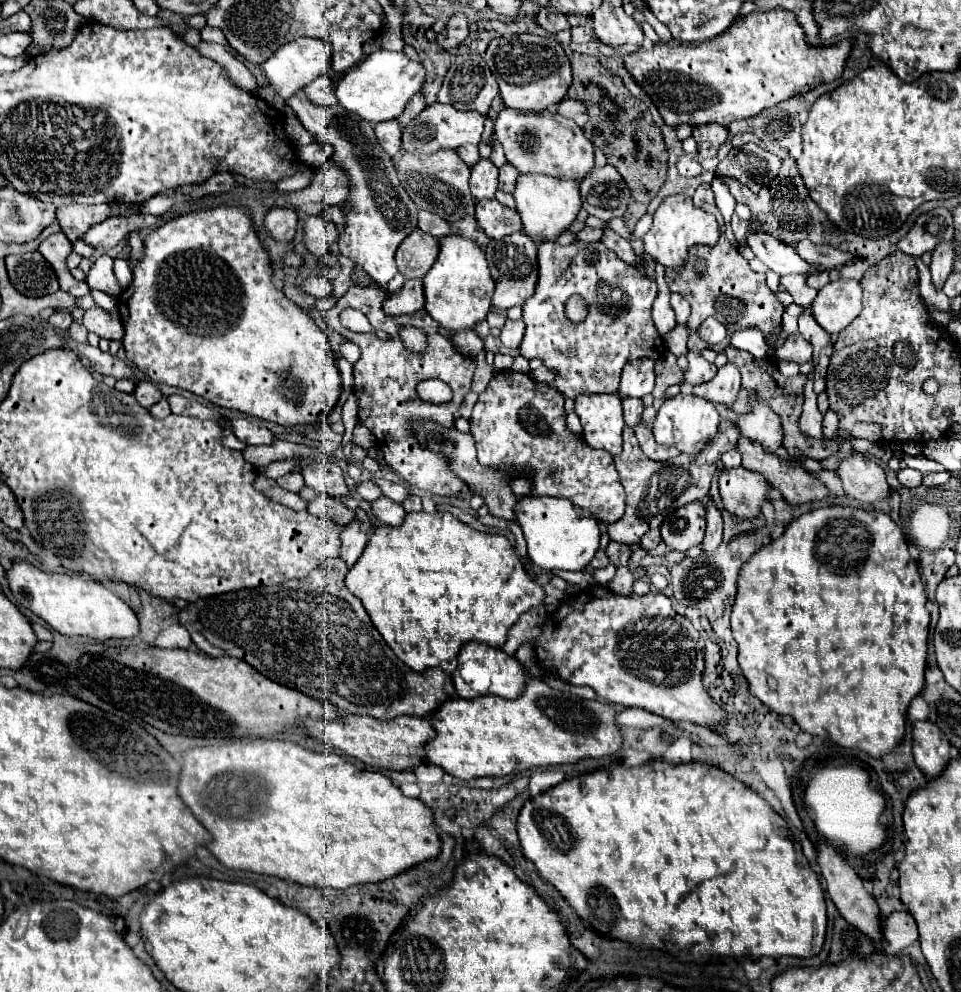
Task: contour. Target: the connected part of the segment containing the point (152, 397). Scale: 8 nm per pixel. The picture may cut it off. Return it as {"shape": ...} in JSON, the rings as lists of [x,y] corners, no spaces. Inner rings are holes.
{"shape":[[[140,380],[140,382],[136,384],[134,396],[136,396],[136,400],[138,400],[140,406],[150,408],[152,404],[156,404],[156,402],[162,398],[162,392],[160,392],[152,382],[148,382],[148,380]]]}

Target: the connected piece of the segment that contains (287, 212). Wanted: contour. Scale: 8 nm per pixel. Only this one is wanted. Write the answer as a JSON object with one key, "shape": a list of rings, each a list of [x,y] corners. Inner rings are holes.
{"shape":[[[270,208],[264,216],[264,228],[266,232],[280,240],[280,242],[292,242],[294,232],[298,226],[298,214],[292,208]]]}

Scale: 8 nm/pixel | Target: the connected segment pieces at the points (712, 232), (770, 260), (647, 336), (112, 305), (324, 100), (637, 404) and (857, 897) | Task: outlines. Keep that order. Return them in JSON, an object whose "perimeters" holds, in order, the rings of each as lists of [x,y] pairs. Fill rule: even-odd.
{"perimeters":[[[[668,196],[656,210],[652,228],[642,238],[644,252],[652,256],[664,268],[680,268],[688,258],[688,250],[698,244],[716,244],[718,242],[718,222],[712,214],[696,208],[690,196]]],[[[748,234],[748,246],[752,248],[752,252],[776,274],[784,276],[784,274],[798,274],[808,278],[810,274],[816,272],[824,272],[824,266],[812,264],[802,260],[790,246],[774,240],[768,234]]],[[[602,242],[586,244],[586,250],[580,250],[580,244],[570,244],[570,248],[574,248],[574,254],[560,254],[560,258],[556,258],[556,274],[540,274],[542,280],[548,280],[548,278],[554,280],[556,276],[562,276],[558,284],[536,286],[536,292],[522,306],[524,310],[522,320],[526,322],[526,334],[520,344],[520,354],[528,360],[540,358],[546,368],[554,370],[556,372],[554,386],[566,398],[574,400],[578,394],[614,394],[618,392],[620,374],[626,362],[632,362],[638,358],[658,360],[666,350],[664,340],[658,334],[652,320],[652,304],[654,304],[654,298],[658,296],[658,286],[648,276],[642,276],[640,270],[636,270],[634,266],[622,262]],[[572,294],[580,294],[588,304],[588,316],[578,324],[570,322],[570,318],[566,316],[566,300]]],[[[92,292],[96,304],[102,304],[102,308],[110,314],[114,314],[114,318],[120,318],[120,312],[118,312],[118,306],[116,306],[116,298],[108,296],[108,294],[102,294],[102,292]]],[[[322,74],[312,84],[308,84],[304,88],[304,94],[306,94],[308,100],[312,100],[312,102],[316,102],[320,106],[330,106],[330,104],[336,104],[338,102],[334,98],[334,82],[326,74]]],[[[622,398],[622,406],[624,406],[624,420],[626,426],[634,428],[640,424],[640,416],[644,410],[644,404],[640,398]]],[[[820,846],[818,850],[818,866],[820,872],[826,880],[826,890],[828,896],[832,898],[832,902],[836,904],[840,916],[852,924],[854,928],[858,928],[862,934],[866,934],[868,938],[872,938],[874,946],[878,946],[882,942],[882,922],[880,922],[880,908],[874,900],[874,896],[870,896],[870,892],[864,888],[864,882],[860,880],[860,876],[852,870],[852,866],[830,846]]]]}

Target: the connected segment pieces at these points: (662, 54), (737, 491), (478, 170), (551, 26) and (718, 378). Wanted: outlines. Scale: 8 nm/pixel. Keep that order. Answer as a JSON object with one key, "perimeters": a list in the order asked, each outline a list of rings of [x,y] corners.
{"perimeters":[[[[768,10],[768,12],[752,12],[748,16],[740,16],[738,24],[730,26],[724,34],[720,34],[714,40],[702,42],[702,44],[656,44],[652,50],[640,48],[628,56],[624,56],[624,64],[628,72],[636,78],[636,82],[652,96],[652,102],[660,110],[664,122],[668,126],[680,126],[680,124],[722,124],[728,126],[734,120],[746,120],[758,114],[758,88],[768,88],[764,94],[770,96],[798,96],[804,94],[818,84],[832,82],[842,76],[846,60],[852,52],[854,40],[842,40],[830,46],[812,46],[806,42],[804,28],[796,22],[794,14],[788,10]]],[[[742,466],[734,470],[722,470],[718,484],[724,510],[746,520],[758,518],[772,488],[762,474],[750,472]]],[[[480,160],[472,166],[470,174],[470,190],[476,200],[494,198],[494,192],[498,188],[498,168],[492,164],[492,160]]],[[[554,6],[542,8],[540,14],[538,14],[538,18],[536,18],[536,22],[538,22],[544,30],[548,30],[548,32],[552,32],[552,34],[556,34],[556,32],[560,32],[560,30],[570,30],[570,24],[568,24],[566,14],[554,10]]],[[[728,362],[726,366],[718,368],[718,374],[714,376],[714,380],[694,386],[692,392],[696,396],[710,396],[710,400],[724,404],[726,408],[732,408],[732,404],[736,402],[738,390],[740,390],[740,372],[734,364]]]]}

